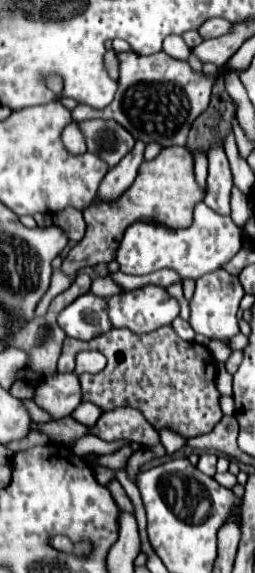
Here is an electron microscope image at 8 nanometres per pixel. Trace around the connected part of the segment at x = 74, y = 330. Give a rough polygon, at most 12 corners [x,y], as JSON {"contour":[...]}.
{"contour":[[78,297],[58,325],[74,339],[110,331],[106,299]]}

